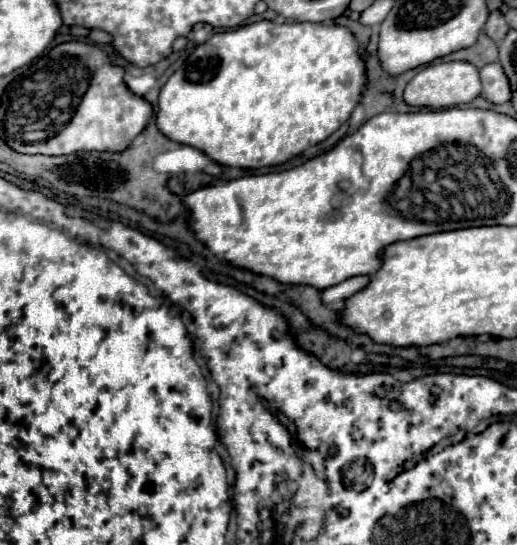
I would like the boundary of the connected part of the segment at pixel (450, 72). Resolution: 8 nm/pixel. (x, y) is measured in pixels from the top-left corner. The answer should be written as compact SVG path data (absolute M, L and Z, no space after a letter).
M439 62L429 64L417 76L405 86L405 102L409 106L425 106L433 110L451 108L459 104L467 104L475 100L481 94L481 82L479 82L479 70L473 64L467 62Z

